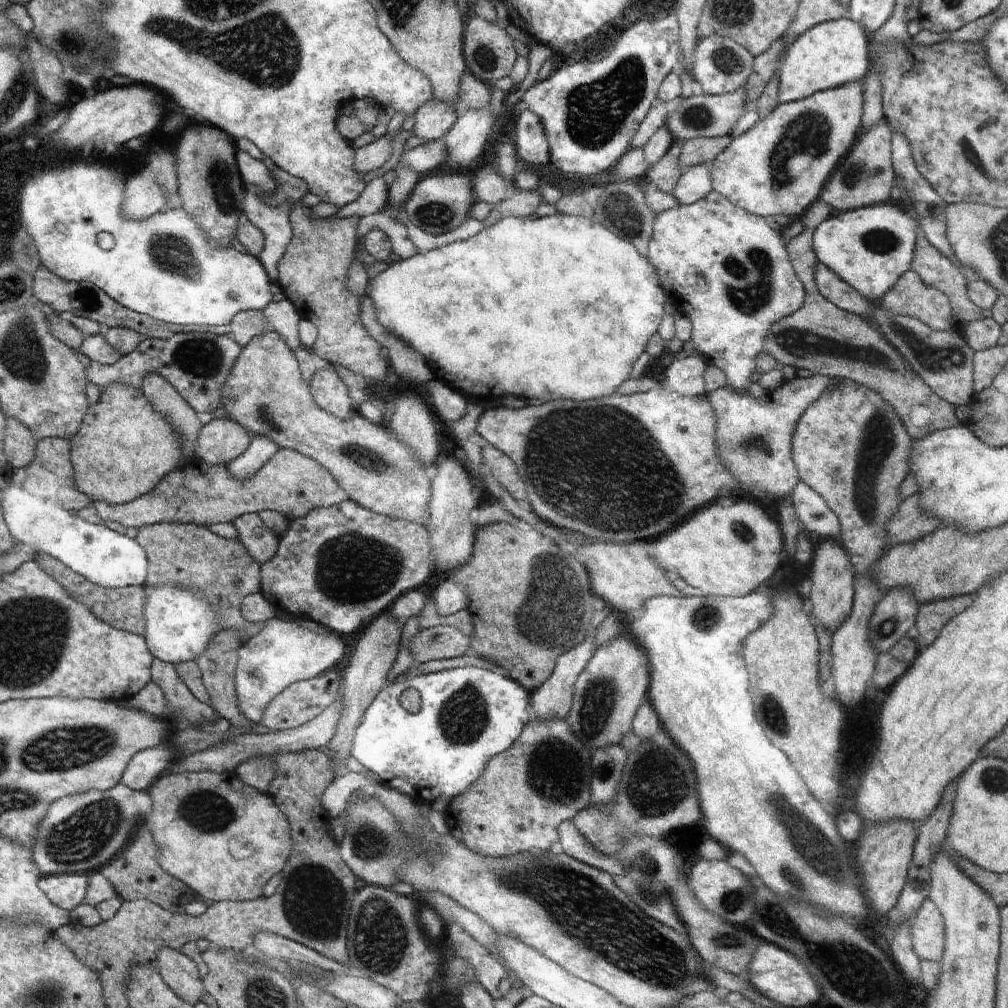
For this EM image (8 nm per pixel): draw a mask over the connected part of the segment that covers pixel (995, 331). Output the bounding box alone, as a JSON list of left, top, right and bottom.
[960,317,1002,351]

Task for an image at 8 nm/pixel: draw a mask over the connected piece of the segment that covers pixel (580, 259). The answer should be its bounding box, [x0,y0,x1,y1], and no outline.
[368,214,667,403]

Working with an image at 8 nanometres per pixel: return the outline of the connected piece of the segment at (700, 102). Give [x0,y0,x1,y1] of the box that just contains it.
[665,88,753,143]

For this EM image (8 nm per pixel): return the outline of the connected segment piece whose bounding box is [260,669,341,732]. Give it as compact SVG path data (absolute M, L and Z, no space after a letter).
M333 669L323 672L314 678L290 684L288 688L285 688L268 704L260 724L263 724L270 730L274 730L274 732L278 732L296 728L310 722L313 718L322 714L338 698L340 681L341 672L339 669Z

